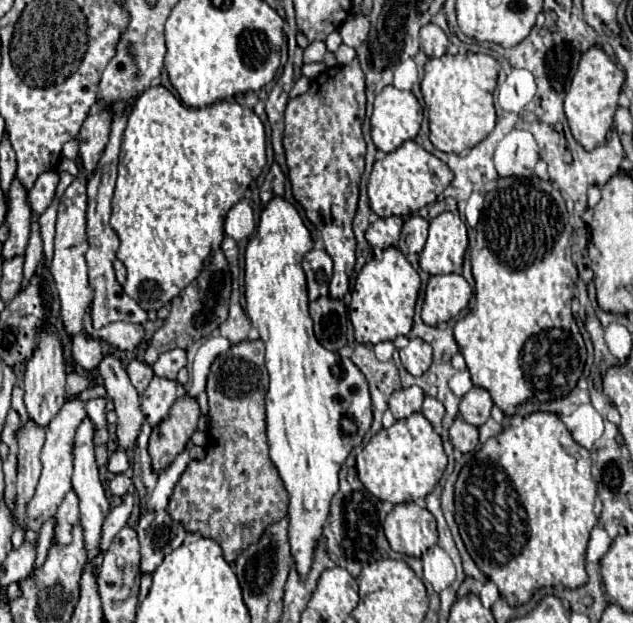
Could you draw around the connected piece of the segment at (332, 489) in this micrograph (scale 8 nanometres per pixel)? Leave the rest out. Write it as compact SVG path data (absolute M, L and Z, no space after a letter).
M273 196L263 206L257 232L249 238L245 248L245 310L265 342L265 366L269 370L269 388L265 394L267 438L271 446L269 456L289 492L289 540L295 568L301 578L305 578L311 568L315 544L321 538L321 528L329 516L329 502L339 486L339 468L349 452L361 444L373 420L369 388L361 370L357 370L349 358L343 360L339 354L325 350L313 334L307 282L301 266L301 260L309 250L313 250L313 240L297 208L285 198Z

